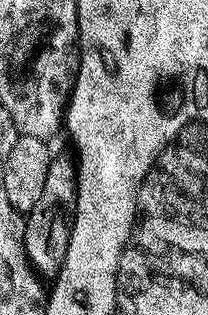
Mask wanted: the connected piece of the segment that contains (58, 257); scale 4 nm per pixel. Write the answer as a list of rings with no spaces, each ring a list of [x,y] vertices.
[[[54,156],[49,163],[47,180],[43,183],[43,196],[25,217],[25,254],[33,265],[34,273],[42,278],[56,278],[58,271],[63,267],[75,214],[77,214],[77,166],[72,156]]]

